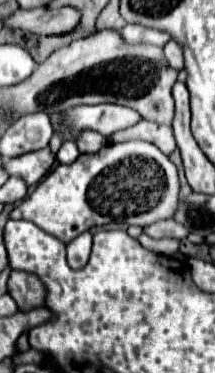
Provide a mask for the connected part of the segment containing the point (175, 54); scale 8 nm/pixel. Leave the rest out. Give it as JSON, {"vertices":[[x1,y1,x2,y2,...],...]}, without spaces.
{"vertices":[[169,40,163,46,163,54,165,54,171,68,183,68,183,52,181,52,181,46,175,40]]}

